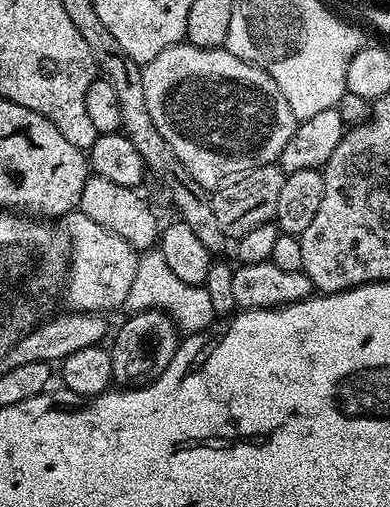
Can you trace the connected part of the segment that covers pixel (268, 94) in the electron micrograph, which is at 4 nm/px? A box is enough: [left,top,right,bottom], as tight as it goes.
[142,42,296,189]

